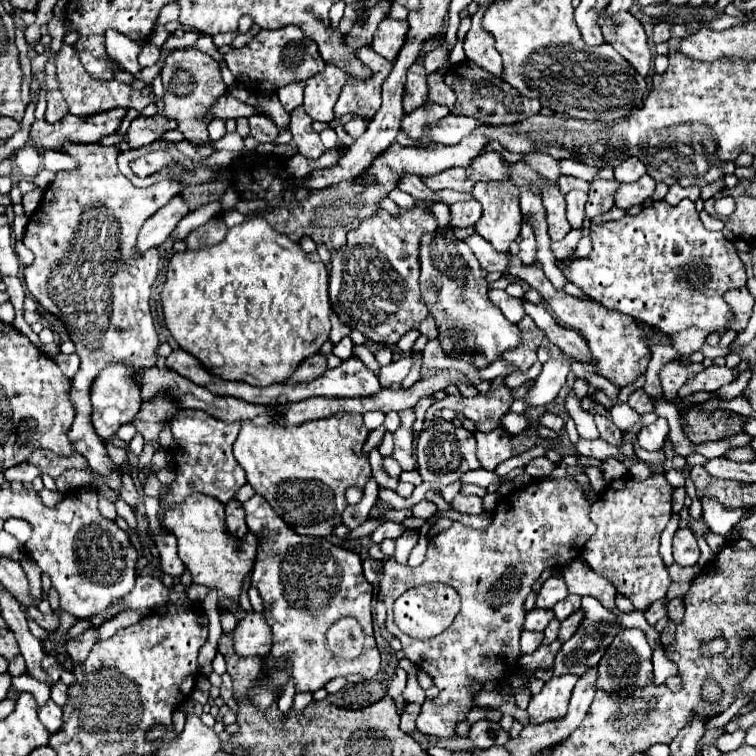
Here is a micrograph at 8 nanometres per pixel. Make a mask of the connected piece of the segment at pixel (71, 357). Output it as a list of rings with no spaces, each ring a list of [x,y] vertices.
[[[57,354],[55,358],[55,364],[63,370],[63,374],[67,376],[67,378],[73,378],[75,374],[77,374],[77,370],[79,370],[79,356],[77,354]]]

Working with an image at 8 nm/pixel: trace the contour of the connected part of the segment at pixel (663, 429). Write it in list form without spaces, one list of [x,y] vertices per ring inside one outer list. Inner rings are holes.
[[[657,418],[653,424],[643,426],[639,432],[639,444],[645,450],[661,450],[665,444],[665,438],[669,434],[669,424],[665,418]]]

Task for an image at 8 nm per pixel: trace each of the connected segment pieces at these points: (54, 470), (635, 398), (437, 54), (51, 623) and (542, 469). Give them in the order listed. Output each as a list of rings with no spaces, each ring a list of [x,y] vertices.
[[[45,448],[33,450],[33,454],[27,462],[39,466],[51,478],[57,478],[67,468],[85,468],[85,460],[81,454],[73,454],[71,458],[59,458],[57,454],[53,454],[51,450],[45,450]]]
[[[641,388],[635,390],[635,392],[629,396],[627,404],[629,404],[631,408],[635,408],[639,414],[645,414],[645,412],[653,412],[653,410],[655,410],[653,404],[651,404],[651,400],[649,400],[649,396],[647,396]]]
[[[435,48],[435,50],[427,52],[427,54],[423,56],[423,66],[425,66],[427,76],[433,74],[435,70],[439,70],[445,60],[447,60],[447,50],[443,50],[443,48]]]
[[[29,608],[29,616],[41,626],[41,628],[45,628],[47,632],[55,632],[57,628],[59,628],[59,616],[55,614],[55,612],[51,612],[51,614],[41,614],[37,608]]]
[[[539,456],[539,458],[533,458],[531,462],[529,462],[529,474],[533,476],[533,478],[539,478],[539,476],[549,476],[551,474],[551,470],[553,470],[553,462],[549,462],[547,458],[543,458],[543,456]]]

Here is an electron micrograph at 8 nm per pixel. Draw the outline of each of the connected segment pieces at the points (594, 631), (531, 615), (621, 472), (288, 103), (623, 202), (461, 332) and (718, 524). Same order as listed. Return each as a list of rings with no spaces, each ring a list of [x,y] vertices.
[[[583,596],[583,620],[577,628],[577,634],[567,640],[561,646],[561,652],[555,656],[555,664],[553,664],[553,674],[575,674],[575,676],[583,676],[583,672],[587,672],[589,668],[595,668],[601,660],[601,656],[605,654],[607,646],[613,642],[613,638],[623,632],[625,628],[621,628],[615,620],[615,616],[611,612],[607,612],[597,598],[593,596]]]
[[[533,608],[531,612],[527,612],[523,630],[533,630],[533,632],[543,632],[545,626],[549,624],[549,620],[553,618],[553,610],[541,610],[541,608]]]
[[[614,457],[602,461],[601,471],[604,479],[608,483],[613,480],[624,478],[628,473],[628,469],[624,462],[620,462]]]
[[[293,82],[293,84],[277,90],[277,96],[279,96],[279,100],[287,112],[291,112],[293,108],[303,104],[303,88],[305,88],[303,82]]]
[[[643,176],[637,182],[621,184],[615,192],[615,206],[619,208],[631,208],[637,204],[643,204],[655,190],[655,180],[651,176]]]
[[[439,228],[435,234],[425,234],[419,260],[421,296],[437,324],[437,342],[445,356],[465,364],[473,364],[475,356],[483,356],[491,364],[499,360],[503,352],[521,344],[521,330],[507,322],[501,310],[487,296],[487,272],[479,266],[471,248],[459,240],[451,228]]]
[[[705,500],[703,514],[705,514],[703,518],[705,518],[707,526],[715,534],[725,536],[737,524],[737,520],[745,514],[745,510],[723,510],[723,506],[717,506],[715,500]]]

